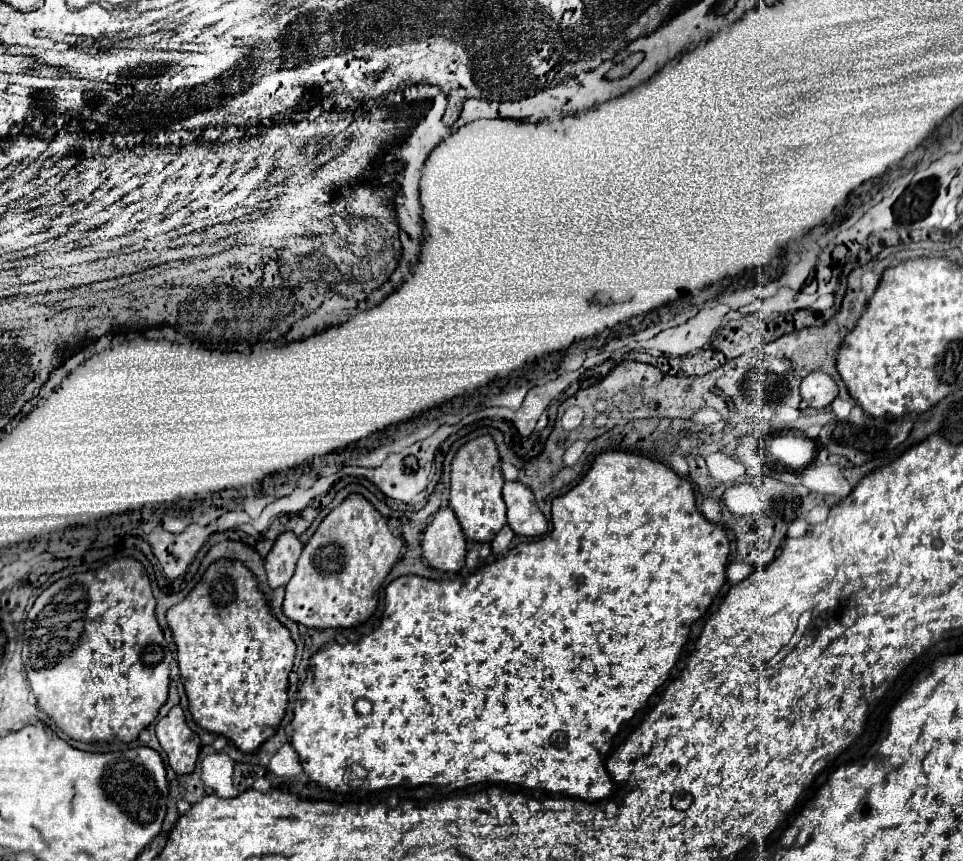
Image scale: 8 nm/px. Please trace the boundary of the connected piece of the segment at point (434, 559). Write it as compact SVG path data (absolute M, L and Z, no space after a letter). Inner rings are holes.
M447 506L435 512L427 524L421 540L423 558L431 568L441 572L457 572L465 564L467 540L455 518L455 512Z

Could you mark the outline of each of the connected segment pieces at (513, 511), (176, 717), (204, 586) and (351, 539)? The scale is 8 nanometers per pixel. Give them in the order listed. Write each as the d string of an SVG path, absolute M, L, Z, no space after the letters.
M505 482L503 500L507 504L507 524L519 536L541 536L547 532L547 520L535 504L533 492L521 482Z
M181 706L171 708L169 714L157 722L155 734L161 748L167 752L169 764L175 770L175 774L193 772L197 756L199 756L201 740L187 726Z
M221 558L213 562L189 596L167 610L167 624L177 644L177 662L193 720L207 732L233 740L241 752L255 752L277 732L285 714L287 676L293 668L295 642L289 630L273 616L251 570L239 560Z
M349 494L339 506L335 506L319 524L317 532L305 544L293 578L285 588L283 614L309 628L351 628L363 624L377 608L379 588L389 574L393 562L399 558L403 540L393 536L387 520L375 510L375 506L361 494Z

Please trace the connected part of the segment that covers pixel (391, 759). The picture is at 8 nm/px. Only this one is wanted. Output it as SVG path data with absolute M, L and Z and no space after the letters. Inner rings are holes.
M605 452L605 454L599 454L589 472L585 474L585 478L575 486L571 488L567 494L563 496L557 496L553 498L551 502L551 520L553 520L553 530L551 534L543 536L541 540L537 542L523 542L523 544L517 544L515 548L509 550L507 556L479 568L477 572L465 576L465 578L453 578L453 580L429 580L429 578L423 578L423 576L399 576L395 578L387 588L385 588L385 610L383 610L383 618L381 618L381 624L379 628L375 628L371 634L363 636L359 642L355 644L333 644L333 646L327 646L327 648L321 648L319 652L315 652L311 658L309 658L309 668L307 668L307 674L305 674L305 682L299 690L299 702L295 704L295 716L291 720L291 726L293 726L293 732L291 732L291 738L289 738L289 744L297 750L297 756L299 756L299 762L303 766L303 772L309 780L317 782L319 786L323 788L329 788L329 790L347 790L345 782L343 782L343 776L345 776L345 770L353 764L361 764L365 770L367 770L367 776L365 776L365 782L363 782L363 788L365 790L375 790L375 792L367 792L365 798L357 800L361 804L377 804L379 800L381 802L389 802L391 804L391 788L389 786L419 786L423 788L421 784L429 784L429 786L437 786L437 788L443 788L447 792L453 792L453 790L461 790L461 788L467 788L467 786L475 786L475 784L517 784L521 788L527 788L528 790L545 790L547 792L561 792L561 795L571 794L573 799L575 796L580 797L581 800L589 800L589 803L598 802L600 798L608 799L609 794L618 791L619 784L613 784L613 780L609 778L607 770L605 770L605 764L603 764L603 756L607 756L611 744L613 744L613 736L619 732L621 724L631 720L635 716L637 710L641 710L645 704L647 704L647 698L655 692L657 686L661 686L671 668L675 666L675 660L679 658L681 654L681 646L685 646L687 642L687 636L689 636L689 624L691 620L697 620L705 614L705 610L709 608L709 604L713 602L713 598L717 596L719 588L723 586L725 582L725 568L727 568L727 556L729 556L729 538L725 534L725 530L713 522L707 522L703 518L703 514L697 510L695 506L695 494L693 494L693 488L691 484L685 480L685 478L679 478L671 468L659 464L659 462L653 462L653 460L647 460L647 458L641 458L641 456L633 456L633 454L627 454L627 452ZM357 698L367 698L373 702L373 710L369 712L367 718L361 718L355 714L353 710L353 704Z

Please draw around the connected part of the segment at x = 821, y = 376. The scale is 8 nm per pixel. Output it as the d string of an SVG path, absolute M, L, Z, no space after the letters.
M811 372L801 380L801 398L811 408L827 408L837 396L837 384L825 372Z

